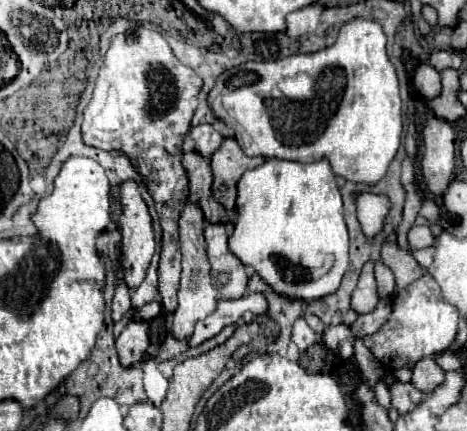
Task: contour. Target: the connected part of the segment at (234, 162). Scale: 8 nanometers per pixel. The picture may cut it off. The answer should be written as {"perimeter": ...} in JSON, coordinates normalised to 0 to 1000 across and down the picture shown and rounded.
{"perimeter":[[[482,320],[469,348],[452,362],[452,390],[456,390],[456,450],[460,459],[486,483],[503,483],[507,464],[507,422],[520,408],[520,399],[550,390],[567,376],[563,362],[533,367],[520,357],[516,339],[503,320]]]}

